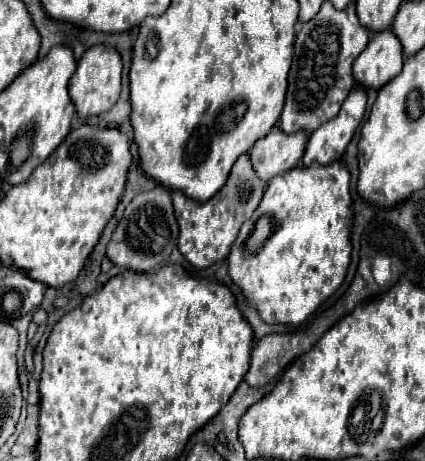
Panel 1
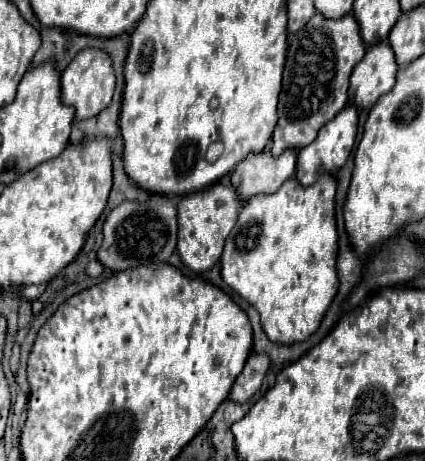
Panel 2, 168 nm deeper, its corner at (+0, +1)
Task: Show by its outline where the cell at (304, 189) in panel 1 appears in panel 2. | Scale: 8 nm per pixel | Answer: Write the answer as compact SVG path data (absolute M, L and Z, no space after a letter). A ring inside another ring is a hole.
M332 173L320 175L318 181L310 187L302 187L296 177L290 177L276 193L262 193L248 199L230 237L226 239L220 259L222 279L260 313L262 329L266 331L268 339L276 343L294 343L308 339L318 329L328 305L338 291L336 187L338 181Z

